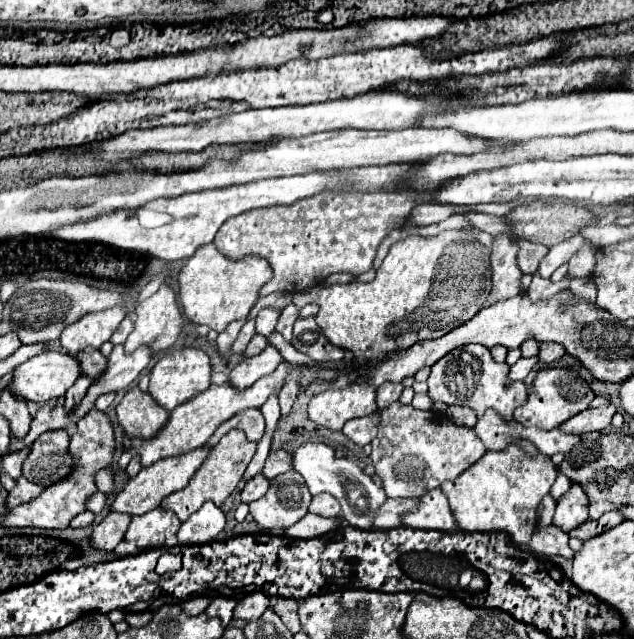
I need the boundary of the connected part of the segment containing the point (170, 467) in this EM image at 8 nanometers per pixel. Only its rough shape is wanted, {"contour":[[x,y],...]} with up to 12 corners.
{"contour":[[209,449],[143,467],[109,511],[143,515],[183,489]]}

